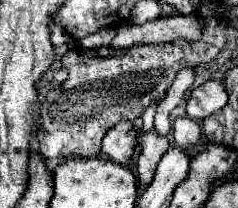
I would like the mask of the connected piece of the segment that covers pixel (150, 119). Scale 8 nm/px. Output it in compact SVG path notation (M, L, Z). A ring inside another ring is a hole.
M152 104L151 106L147 107L145 112L141 115L143 120L143 126L138 131L137 139L139 139L145 132L148 132L154 126L154 116L156 112L157 104Z

